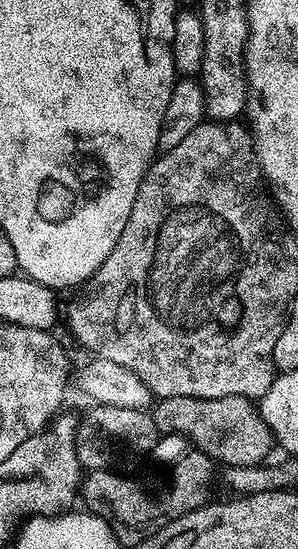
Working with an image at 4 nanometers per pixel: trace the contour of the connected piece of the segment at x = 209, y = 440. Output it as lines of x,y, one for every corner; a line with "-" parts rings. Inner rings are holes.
243,396
232,398
161,398
153,405
154,425
159,433
185,436
197,451
209,456
215,462
223,460
230,468
243,468
253,464
261,465
270,451
275,451
276,441
262,417
259,405

